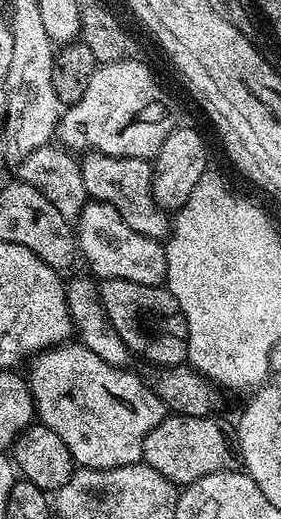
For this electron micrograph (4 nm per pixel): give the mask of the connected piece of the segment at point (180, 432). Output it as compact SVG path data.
M177 413L167 414L166 418L160 421L160 425L156 425L156 429L152 429L152 433L148 433L148 437L144 437L143 460L152 469L156 469L156 473L160 473L169 483L175 485L189 485L200 481L200 477L231 470L235 466L236 447L232 442L231 432L229 435L216 420L217 418L208 415L192 417Z

